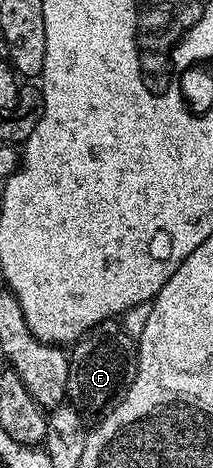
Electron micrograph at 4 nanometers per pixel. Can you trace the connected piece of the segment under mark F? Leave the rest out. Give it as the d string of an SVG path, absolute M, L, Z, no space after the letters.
M105 325L96 334L82 336L72 345L68 358L67 400L82 414L104 413L128 392L137 373L137 360L129 340L113 330L112 325Z

